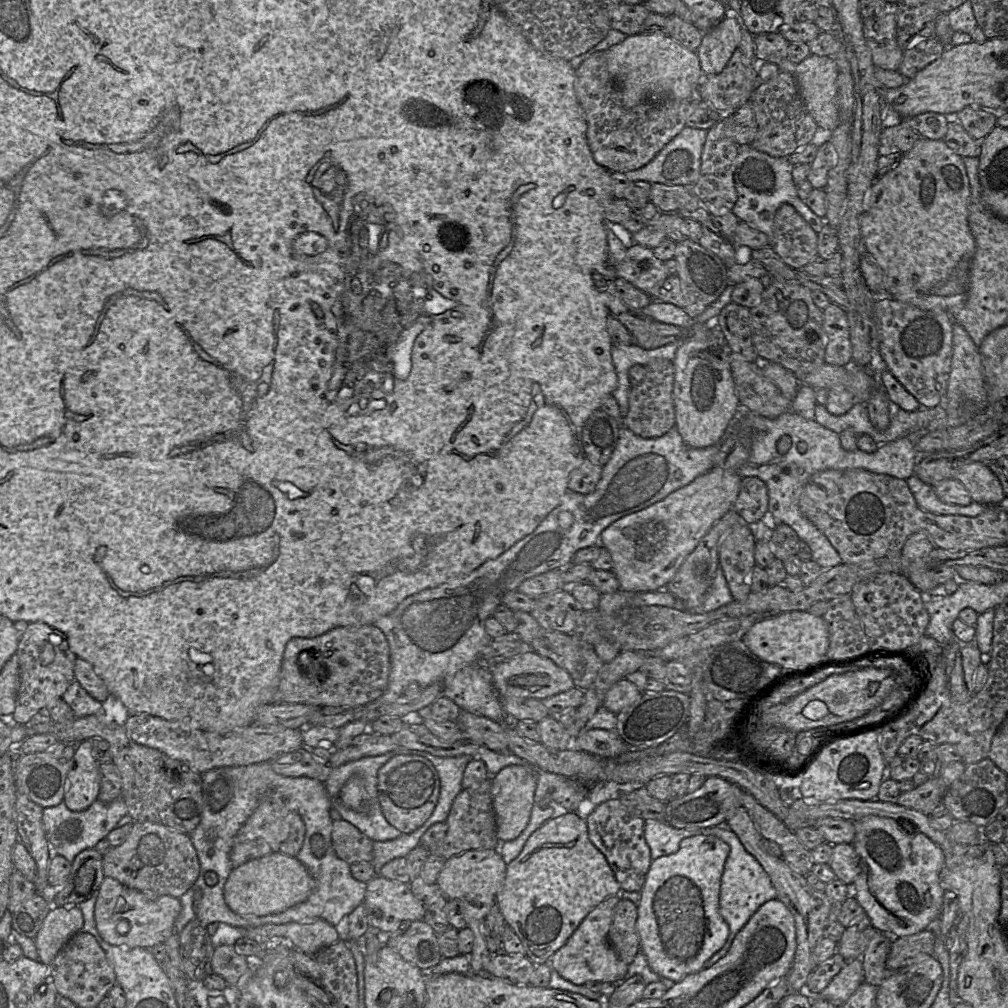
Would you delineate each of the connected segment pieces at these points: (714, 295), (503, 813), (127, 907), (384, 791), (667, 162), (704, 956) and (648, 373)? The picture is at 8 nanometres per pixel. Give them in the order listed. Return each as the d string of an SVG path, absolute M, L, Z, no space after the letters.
M692 240L677 243L675 259L678 277L688 292L688 305L684 310L695 320L716 302L728 287L728 267L716 254Z
M530 764L511 765L491 777L492 804L500 843L519 837L529 823L537 787L534 768Z
M105 876L95 902L94 919L100 936L107 943L130 948L151 948L158 943L164 943L174 932L174 924L180 911L181 902L177 897L162 895L151 899L142 892Z
M397 755L378 771L378 799L386 820L402 834L411 833L432 815L440 795L440 778L433 763L417 755Z
M685 127L657 156L646 166L625 173L630 182L645 181L668 186L694 186L701 176L701 156L708 130Z
M699 834L684 838L679 850L653 860L641 889L636 922L640 938L640 950L646 956L649 966L661 978L677 983L686 976L706 967L707 961L726 943L729 925L720 913L720 890L730 846L721 839Z
M666 359L652 360L645 365L645 376L642 382L631 387L629 392L627 415L622 425L642 438L659 438L675 427L675 407L673 400L673 387L675 368L672 361Z

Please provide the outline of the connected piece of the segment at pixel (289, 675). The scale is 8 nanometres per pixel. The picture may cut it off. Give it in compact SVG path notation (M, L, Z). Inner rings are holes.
M366 624L361 626L345 626L345 627L337 627L328 632L325 632L321 635L312 638L293 638L291 639L285 648L282 668L280 671L280 679L278 683L277 690L274 694L274 702L272 703L298 703L298 704L309 704L319 708L325 706L331 707L356 707L363 706L369 704L370 702L378 699L386 690L388 685L388 679L390 674L390 649L388 645L387 638L383 634L383 632L377 628L374 624ZM305 655L314 656L319 659L321 663L324 663L328 668L328 676L324 680L318 680L316 678L312 678L308 673L305 672Z

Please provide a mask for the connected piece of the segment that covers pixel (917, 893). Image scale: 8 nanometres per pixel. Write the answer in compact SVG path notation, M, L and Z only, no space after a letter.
M868 816L855 825L853 847L860 857L861 871L851 885L854 896L875 930L893 937L927 929L939 916L943 900L940 873L945 867L941 848L914 828L900 826L891 818Z

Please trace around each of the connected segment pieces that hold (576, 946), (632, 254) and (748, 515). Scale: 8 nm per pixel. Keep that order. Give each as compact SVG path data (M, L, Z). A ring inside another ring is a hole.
M621 895L611 896L598 904L584 918L567 942L551 957L552 969L564 979L576 985L583 985L591 980L619 983L626 978L629 965L619 957L609 941L614 910L620 898Z
M638 244L626 250L625 257L615 268L618 277L649 296L655 296L668 278L664 262L654 255L652 249Z
M757 477L742 479L740 492L733 509L747 524L755 524L762 520L768 511L769 497L766 484Z

